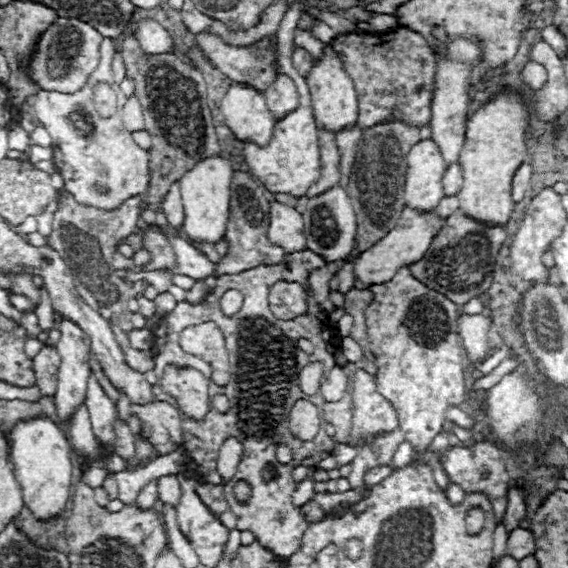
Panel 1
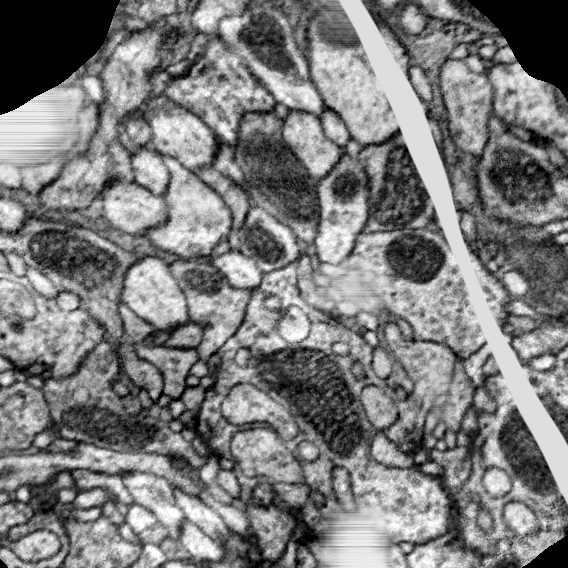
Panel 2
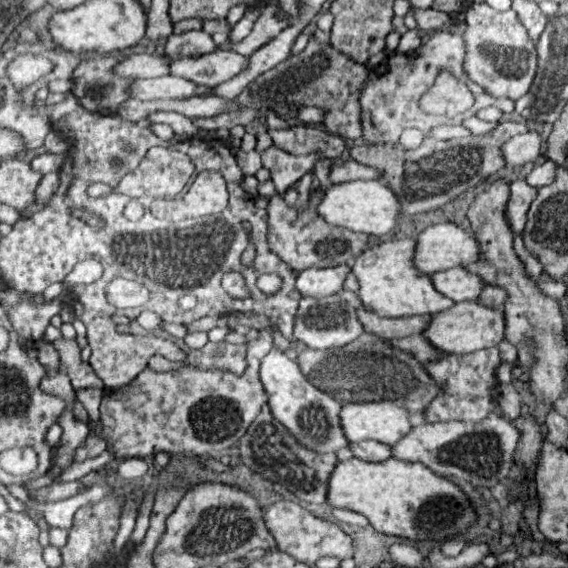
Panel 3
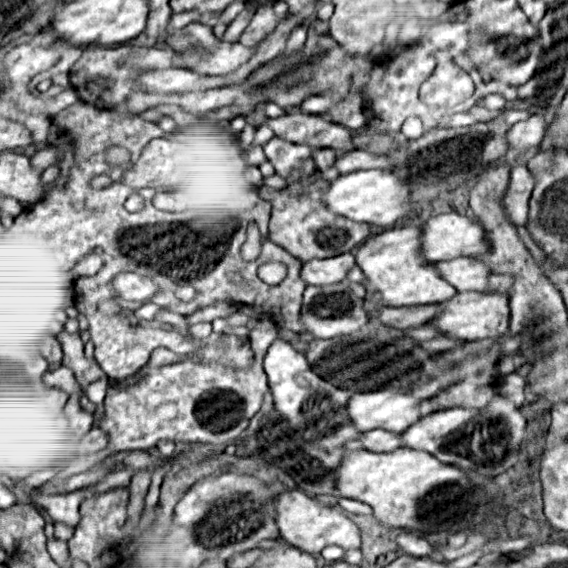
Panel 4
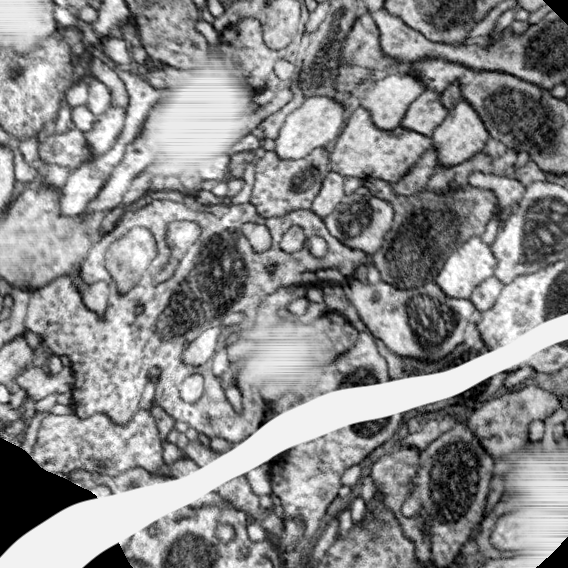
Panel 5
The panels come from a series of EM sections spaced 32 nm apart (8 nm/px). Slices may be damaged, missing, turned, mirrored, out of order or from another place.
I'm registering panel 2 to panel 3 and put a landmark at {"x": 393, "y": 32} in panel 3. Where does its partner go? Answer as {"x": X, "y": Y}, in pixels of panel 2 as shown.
{"x": 2, "y": 383}

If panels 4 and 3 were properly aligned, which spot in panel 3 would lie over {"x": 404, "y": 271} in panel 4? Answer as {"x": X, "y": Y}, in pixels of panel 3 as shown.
{"x": 401, "y": 282}

